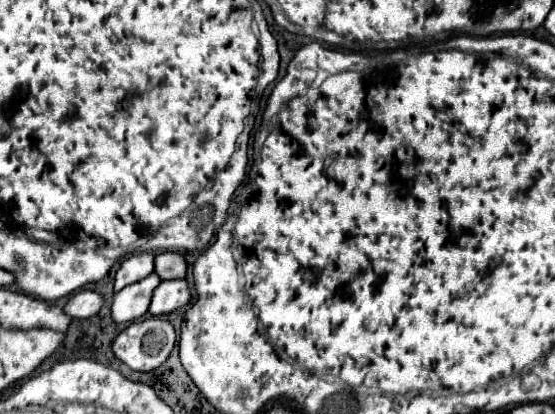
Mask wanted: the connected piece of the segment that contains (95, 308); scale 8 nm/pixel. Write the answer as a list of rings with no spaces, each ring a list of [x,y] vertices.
[[[79,291],[75,293],[63,307],[63,313],[73,319],[85,319],[99,313],[103,305],[103,297],[93,291]]]

